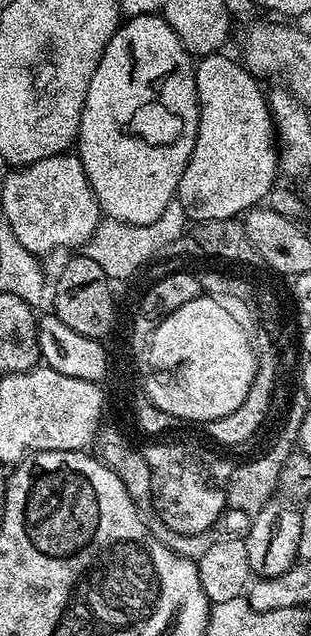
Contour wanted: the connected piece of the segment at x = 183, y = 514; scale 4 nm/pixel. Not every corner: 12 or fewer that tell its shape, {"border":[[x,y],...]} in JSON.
{"border":[[197,445],[142,448],[162,526],[202,536],[234,466]]}

